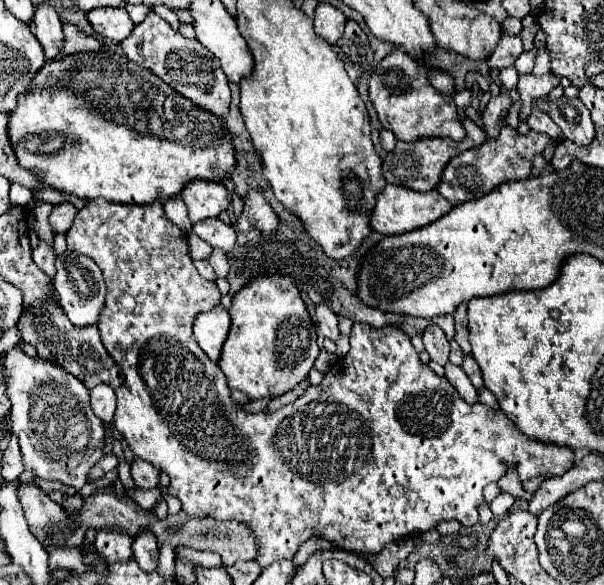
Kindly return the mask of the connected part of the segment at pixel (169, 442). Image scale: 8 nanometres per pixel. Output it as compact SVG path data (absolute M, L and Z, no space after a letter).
M102 198L98 200L88 200L86 206L76 214L72 228L66 232L68 240L68 250L82 252L90 256L98 268L104 274L106 282L106 304L100 312L98 318L98 328L102 336L102 344L112 356L112 360L118 364L120 372L124 374L124 384L116 390L118 396L118 408L114 414L114 426L116 430L126 438L130 444L130 450L134 456L154 464L158 470L168 472L170 476L170 494L178 496L182 502L182 510L190 516L210 516L216 520L238 520L244 522L255 536L258 546L256 560L262 568L270 566L277 560L292 560L292 556L298 552L298 546L304 544L312 534L322 534L332 546L348 552L360 552L364 554L364 560L370 562L372 556L378 556L390 542L396 542L400 538L412 536L414 532L428 532L434 530L440 522L444 520L458 520L462 526L474 526L478 522L478 504L484 502L482 498L482 488L490 482L498 482L500 476L504 476L506 468L510 464L516 464L520 480L532 480L538 476L544 478L554 478L562 476L574 466L574 450L568 446L556 446L550 442L540 442L534 438L528 438L522 434L514 422L510 422L500 408L490 408L480 402L468 404L460 392L444 378L432 372L426 364L420 362L418 352L410 344L410 336L402 332L400 328L394 326L382 326L374 328L370 324L352 324L350 332L350 352L334 366L334 372L326 372L322 384L318 386L308 386L300 398L294 402L282 406L280 410L268 414L268 412L258 412L258 414L246 414L242 406L236 406L230 400L230 388L226 386L224 374L218 370L216 362L206 358L206 354L200 350L192 336L192 322L198 312L212 310L214 306L220 304L220 292L214 282L202 278L198 270L192 264L192 258L188 254L188 238L184 230L180 230L174 222L170 222L164 214L162 202L154 200L152 204L118 204L118 202L106 202Z

